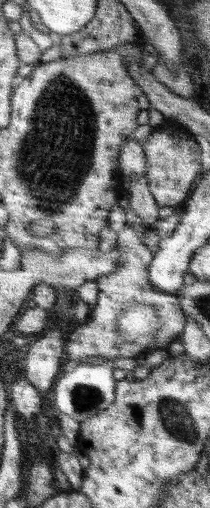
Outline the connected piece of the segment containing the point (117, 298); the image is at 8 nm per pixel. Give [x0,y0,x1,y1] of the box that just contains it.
[66,225,187,361]

